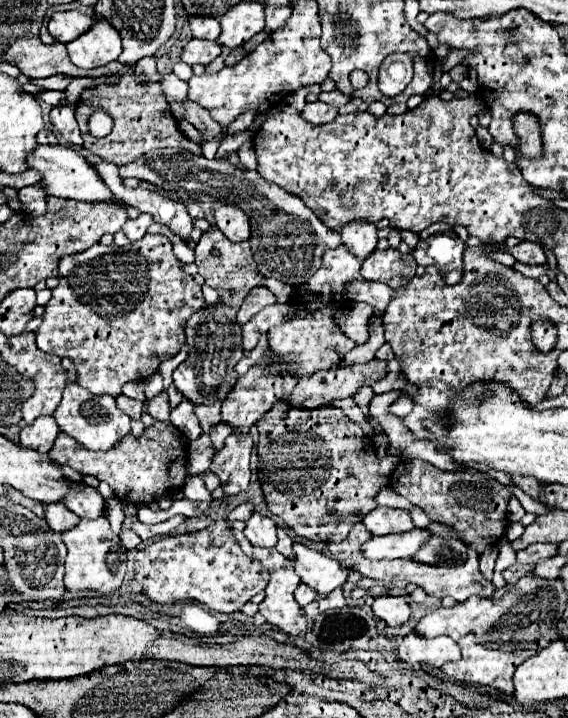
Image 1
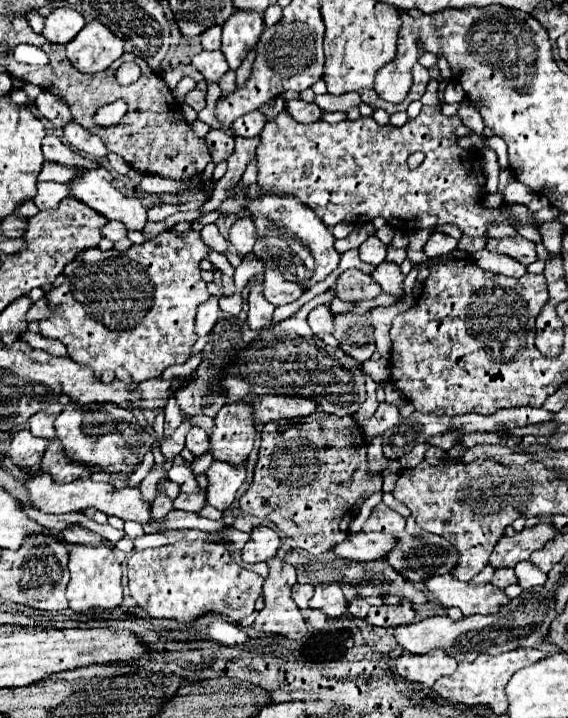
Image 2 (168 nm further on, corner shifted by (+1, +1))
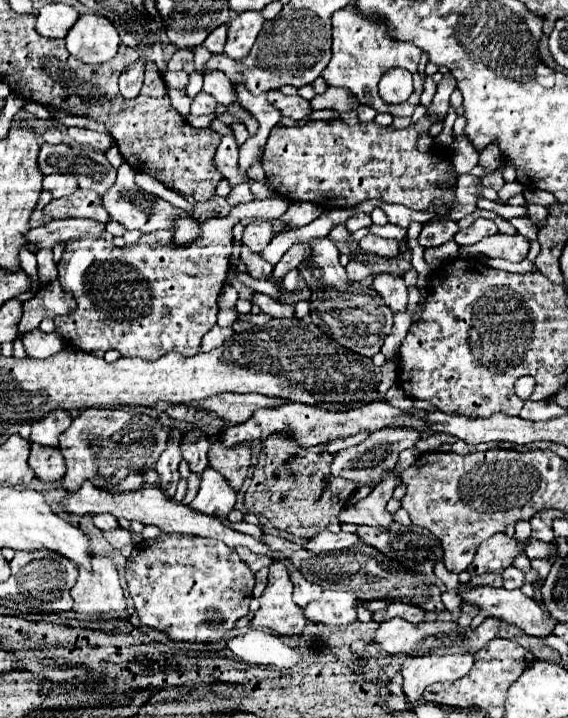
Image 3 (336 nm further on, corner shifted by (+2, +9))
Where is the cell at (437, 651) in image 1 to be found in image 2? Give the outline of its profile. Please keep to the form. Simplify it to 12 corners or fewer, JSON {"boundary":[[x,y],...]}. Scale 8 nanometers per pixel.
{"boundary":[[443,650],[403,654],[395,668],[403,680],[431,690],[451,676],[457,660]]}

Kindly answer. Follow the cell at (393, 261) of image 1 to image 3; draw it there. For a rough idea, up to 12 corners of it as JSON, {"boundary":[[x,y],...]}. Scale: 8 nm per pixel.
{"boundary":[[376,274],[374,290],[392,312],[406,310],[408,290],[400,276]]}

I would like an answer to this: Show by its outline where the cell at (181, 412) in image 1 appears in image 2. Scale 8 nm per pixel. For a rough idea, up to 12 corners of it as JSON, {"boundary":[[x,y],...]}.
{"boundary":[[193,426],[187,434],[187,448],[193,456],[209,450],[209,436]]}

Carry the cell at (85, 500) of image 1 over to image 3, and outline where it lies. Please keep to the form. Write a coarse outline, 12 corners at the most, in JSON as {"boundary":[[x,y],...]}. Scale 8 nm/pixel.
{"boundary":[[94,514],[94,526],[100,530],[118,528],[118,520],[110,514]]}

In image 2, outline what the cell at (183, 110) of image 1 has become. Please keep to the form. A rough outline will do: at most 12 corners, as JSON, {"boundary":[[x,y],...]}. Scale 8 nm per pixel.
{"boundary":[[213,130],[205,138],[215,164],[225,162],[235,148],[233,136]]}

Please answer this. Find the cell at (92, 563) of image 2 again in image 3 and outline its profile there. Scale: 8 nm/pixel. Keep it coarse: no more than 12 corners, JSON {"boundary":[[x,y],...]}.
{"boundary":[[92,554],[70,590],[80,614],[124,610],[126,598],[110,556]]}

